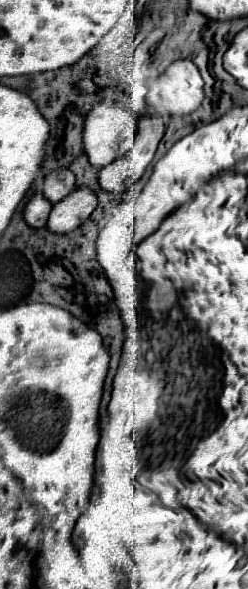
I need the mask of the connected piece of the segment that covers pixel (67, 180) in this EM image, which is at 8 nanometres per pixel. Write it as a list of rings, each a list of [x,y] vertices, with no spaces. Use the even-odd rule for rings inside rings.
[[[55,169],[45,177],[43,195],[51,203],[61,201],[67,193],[71,193],[71,189],[75,189],[75,175],[71,169]]]

